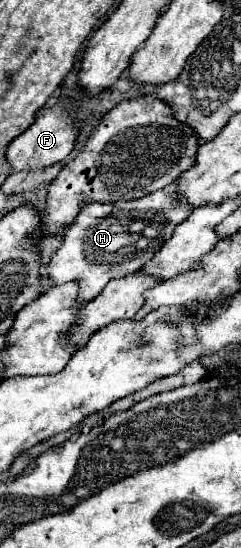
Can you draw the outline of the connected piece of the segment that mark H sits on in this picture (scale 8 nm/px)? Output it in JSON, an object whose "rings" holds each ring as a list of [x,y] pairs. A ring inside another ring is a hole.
{"rings":[[[174,181],[168,187],[142,199],[122,201],[118,205],[114,203],[84,205],[74,223],[66,229],[62,245],[48,263],[46,273],[54,279],[56,285],[66,281],[78,281],[82,303],[92,301],[110,279],[138,273],[154,257],[154,253],[162,249],[166,239],[170,239],[172,229],[180,225],[194,209],[188,203],[182,203],[176,197],[176,191],[178,183]]]}

